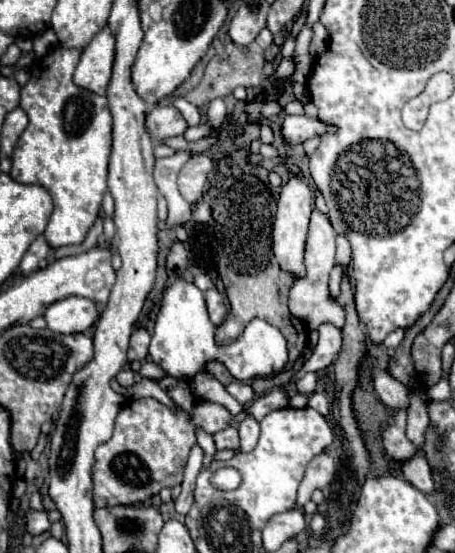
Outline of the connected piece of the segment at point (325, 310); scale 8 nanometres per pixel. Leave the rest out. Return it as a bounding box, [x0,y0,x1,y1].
[288,208,345,330]

